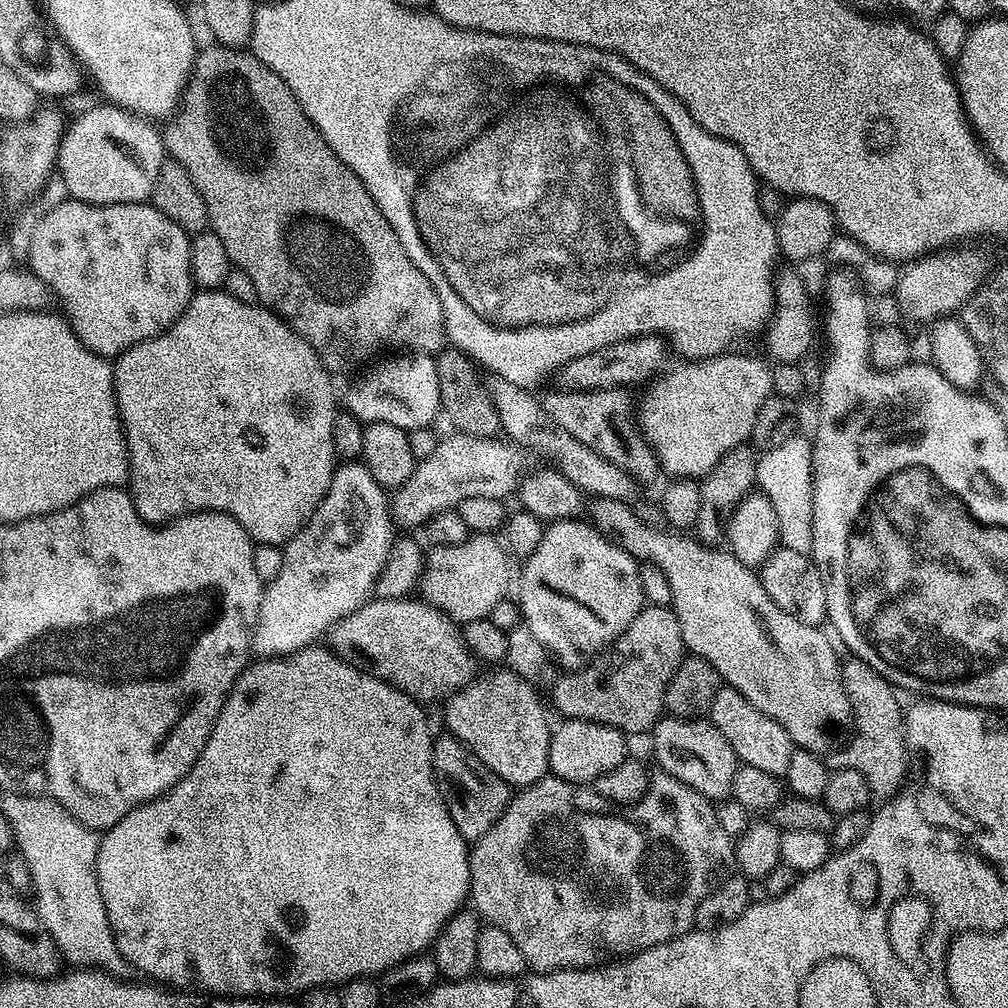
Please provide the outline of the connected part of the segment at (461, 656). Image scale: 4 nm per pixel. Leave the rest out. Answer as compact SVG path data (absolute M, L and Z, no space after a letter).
M422 598L367 600L361 608L354 610L354 614L333 626L331 640L331 651L340 659L365 660L372 675L417 702L447 701L448 697L471 684L477 675L478 661L464 643L456 621Z

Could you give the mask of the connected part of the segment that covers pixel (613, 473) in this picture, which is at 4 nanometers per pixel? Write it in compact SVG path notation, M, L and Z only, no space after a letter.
M495 381L491 385L492 401L498 410L499 422L503 435L520 447L531 451L536 450L546 457L563 475L572 482L581 492L593 497L614 498L615 500L629 501L633 499L638 489L637 481L626 474L620 467L614 466L608 459L602 458L594 450L583 444L572 434L558 426L543 406L543 401L534 396L529 389L515 386L514 383Z

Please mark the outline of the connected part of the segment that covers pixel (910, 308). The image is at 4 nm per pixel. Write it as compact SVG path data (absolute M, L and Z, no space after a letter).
M949 246L938 252L929 252L919 260L913 260L899 273L894 297L896 304L912 320L935 322L959 313L964 304L988 279L990 267L984 252L972 246Z

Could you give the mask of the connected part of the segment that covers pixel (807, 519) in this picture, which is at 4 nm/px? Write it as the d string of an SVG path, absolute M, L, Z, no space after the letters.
M803 434L791 436L782 446L774 446L756 462L755 487L770 498L778 514L780 544L785 548L810 550L814 546L814 486L812 485L812 445Z

